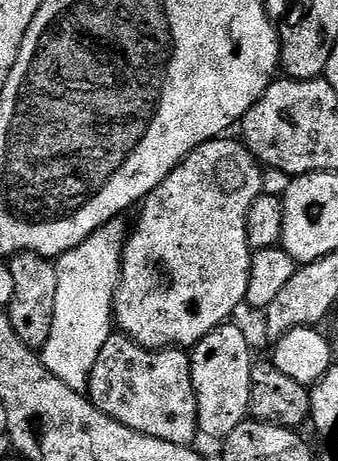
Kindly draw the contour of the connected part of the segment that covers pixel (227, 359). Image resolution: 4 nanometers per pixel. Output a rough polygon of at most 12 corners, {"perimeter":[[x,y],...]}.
{"perimeter":[[218,325],[190,352],[198,429],[229,439],[250,416],[247,334]]}

